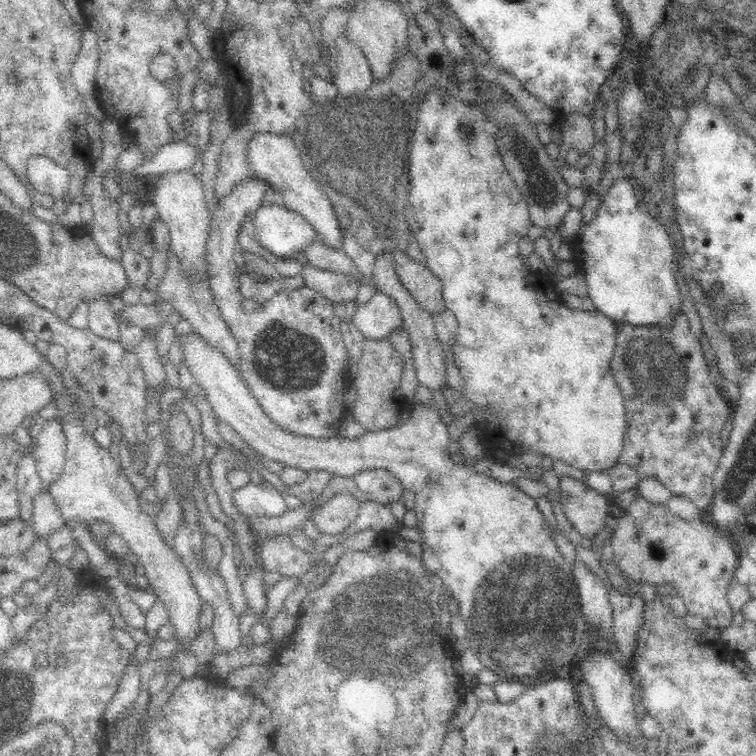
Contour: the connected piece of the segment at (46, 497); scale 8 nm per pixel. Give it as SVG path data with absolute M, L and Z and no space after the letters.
M42 486L42 490L34 496L30 523L35 536L52 537L56 531L63 529L65 520L54 497L49 493L48 486Z

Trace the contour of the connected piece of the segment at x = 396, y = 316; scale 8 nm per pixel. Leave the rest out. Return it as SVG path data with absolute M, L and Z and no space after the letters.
M376 292L369 302L358 307L351 322L365 339L386 339L386 336L397 330L403 322L398 304L383 293Z

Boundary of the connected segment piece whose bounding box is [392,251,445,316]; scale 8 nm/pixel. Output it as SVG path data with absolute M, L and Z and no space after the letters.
M395 251L393 260L396 275L402 286L416 299L418 305L430 315L445 308L441 294L441 282L422 262L414 260L406 253Z

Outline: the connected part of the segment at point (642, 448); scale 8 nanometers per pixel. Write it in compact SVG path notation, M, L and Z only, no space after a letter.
M680 312L670 318L670 324L666 325L617 324L610 371L615 387L622 395L627 420L623 448L616 463L632 468L639 481L658 479L673 496L688 496L699 509L706 512L714 498L713 476L722 454L720 434L725 424L732 420L733 405L712 382L701 342L688 328L686 316Z

